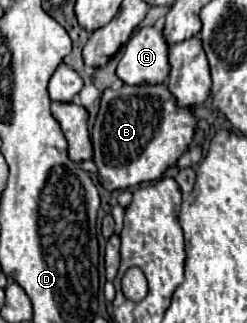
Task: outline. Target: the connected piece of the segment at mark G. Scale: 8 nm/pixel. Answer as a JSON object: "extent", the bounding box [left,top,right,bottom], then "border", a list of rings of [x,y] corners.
{"extent":[116,26,168,86],"border":[[[144,26],[132,34],[116,74],[130,86],[168,80],[168,42],[158,26]]]}

